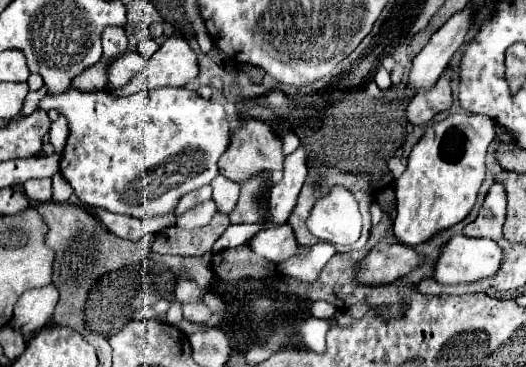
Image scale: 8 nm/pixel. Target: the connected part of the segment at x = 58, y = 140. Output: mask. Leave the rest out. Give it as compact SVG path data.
M59 115L59 119L55 123L51 123L51 129L49 129L49 137L51 137L51 143L55 147L55 153L61 153L65 143L67 143L67 137L69 137L69 127L67 127L67 119L65 115Z

